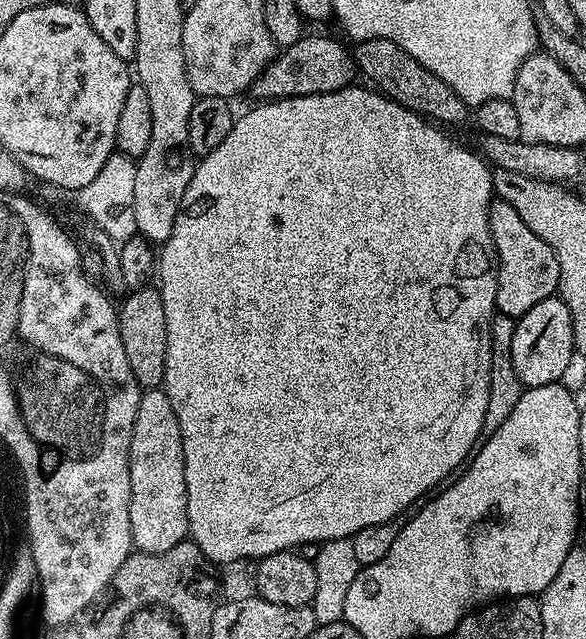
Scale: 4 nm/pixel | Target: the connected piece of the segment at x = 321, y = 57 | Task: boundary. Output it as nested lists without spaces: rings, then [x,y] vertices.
[[[310,33],[303,34],[303,37],[300,41],[296,41],[292,44],[291,47],[283,47],[281,50],[275,54],[274,59],[270,64],[266,66],[260,73],[260,77],[256,77],[256,81],[251,85],[250,90],[248,92],[249,98],[254,98],[254,101],[273,101],[275,99],[291,99],[292,97],[296,97],[297,95],[319,95],[320,93],[332,93],[333,91],[339,91],[340,89],[344,89],[345,87],[351,86],[355,82],[356,79],[356,68],[354,65],[354,57],[351,51],[351,48],[348,46],[344,47],[338,40],[329,39],[326,35],[310,35]]]

